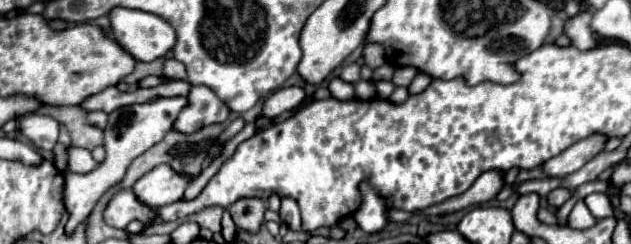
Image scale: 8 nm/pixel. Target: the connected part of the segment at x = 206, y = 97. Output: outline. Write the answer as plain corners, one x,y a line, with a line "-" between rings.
196,85
188,95
188,107
180,111
172,129
190,135
206,125
226,121
228,113
230,113
228,105
224,105
224,101
220,101
212,89
204,85

